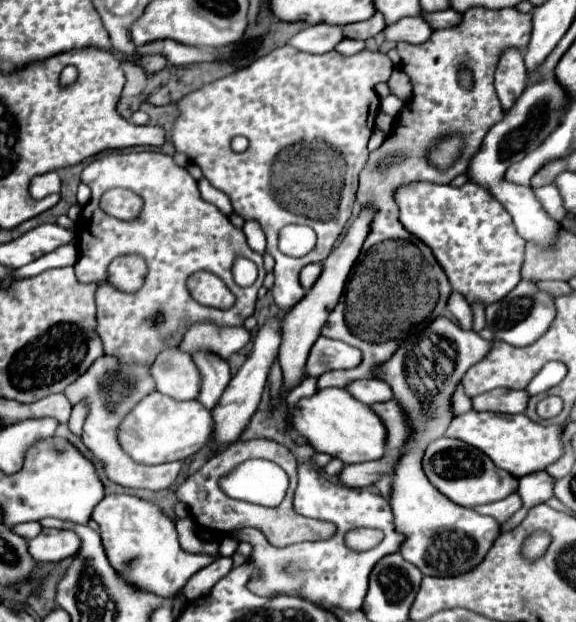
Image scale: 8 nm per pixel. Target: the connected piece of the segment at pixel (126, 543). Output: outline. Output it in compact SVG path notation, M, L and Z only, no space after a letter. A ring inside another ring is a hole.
M104 496L100 504L96 504L92 520L100 526L102 544L116 574L120 574L120 578L124 578L130 586L136 586L136 590L148 590L150 594L160 594L160 598L180 594L194 572L216 560L216 556L184 552L178 542L176 526L160 512L158 506L136 496Z

